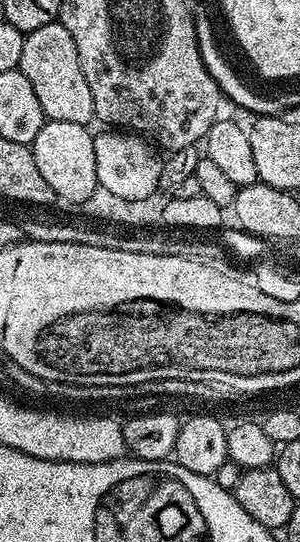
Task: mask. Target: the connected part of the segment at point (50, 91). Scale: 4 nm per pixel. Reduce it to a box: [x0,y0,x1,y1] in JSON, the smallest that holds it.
[18,21,95,125]

